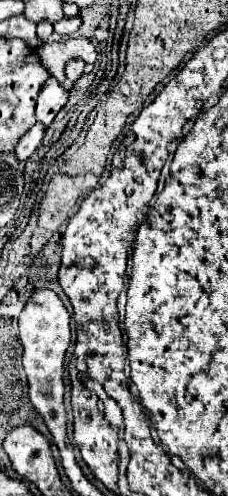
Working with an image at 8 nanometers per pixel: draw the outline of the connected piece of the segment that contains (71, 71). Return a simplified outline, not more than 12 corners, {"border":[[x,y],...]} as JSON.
{"border":[[71,59],[65,65],[69,83],[75,83],[83,75],[85,61]]}

